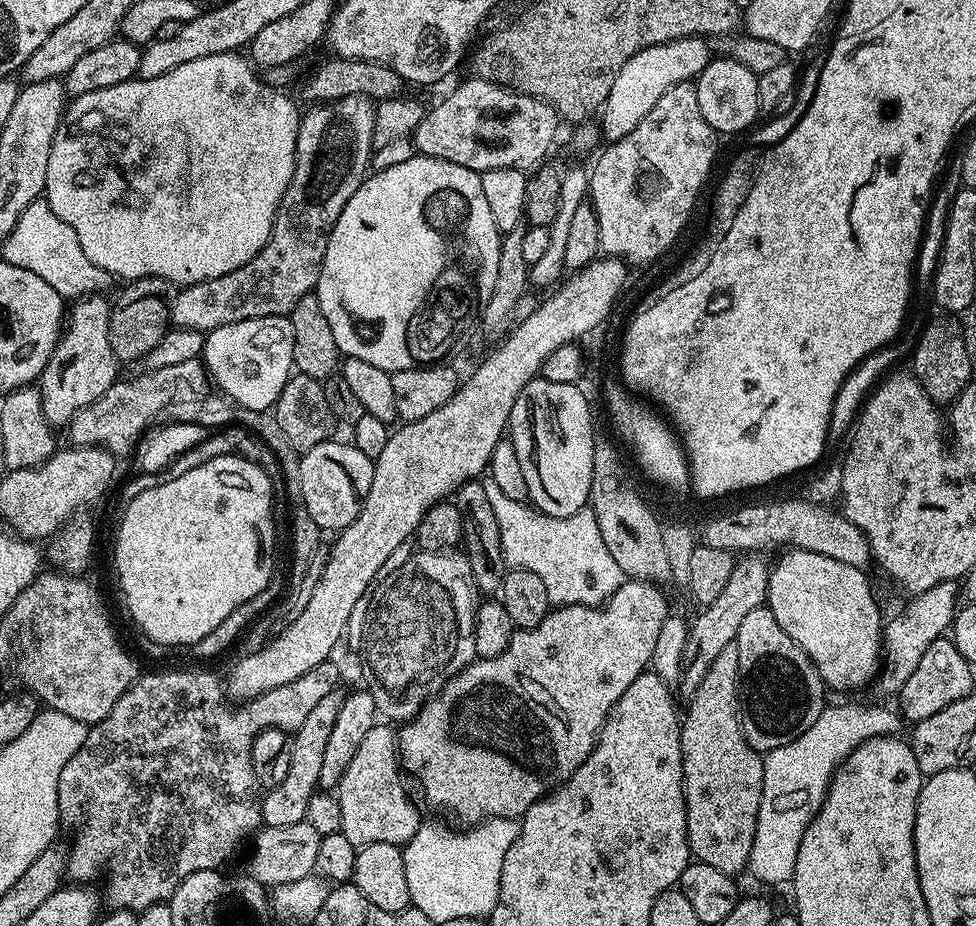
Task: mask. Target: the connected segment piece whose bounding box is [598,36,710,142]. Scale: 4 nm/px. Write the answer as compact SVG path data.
M687 36L658 46L648 46L638 50L634 58L626 58L598 116L598 127L603 139L608 142L621 140L638 126L638 122L642 122L642 118L646 118L646 114L650 114L650 110L654 110L658 98L662 98L670 86L695 81L700 71L708 65L708 44L709 41L703 36Z

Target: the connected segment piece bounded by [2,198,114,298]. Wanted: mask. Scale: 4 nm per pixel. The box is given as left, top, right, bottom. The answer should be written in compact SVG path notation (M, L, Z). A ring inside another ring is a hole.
M43 198L30 202L30 206L22 211L13 232L2 241L2 247L3 260L14 266L22 266L22 270L30 270L30 274L38 274L42 282L54 286L54 290L58 290L58 294L65 298L104 294L114 284L113 277L106 270L94 266L94 262L86 258L82 245L78 243L78 234L74 234L72 227L58 218L54 210L50 210L48 201Z

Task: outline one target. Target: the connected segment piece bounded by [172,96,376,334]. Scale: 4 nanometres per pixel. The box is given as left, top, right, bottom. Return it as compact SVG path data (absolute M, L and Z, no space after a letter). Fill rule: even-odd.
M347 96L341 100L320 102L309 108L312 109L309 112L305 111L300 118L294 174L290 178L290 186L286 186L286 194L282 194L282 202L276 211L274 226L266 246L262 246L262 250L258 250L258 254L254 254L254 258L250 258L250 262L246 262L246 266L238 266L238 270L230 270L230 274L222 274L222 278L210 278L206 282L198 282L197 284L181 287L177 291L174 298L174 306L172 307L172 324L175 327L192 328L195 332L207 334L218 326L226 326L230 322L246 322L246 318L288 316L294 310L294 306L298 306L298 302L302 302L302 298L309 296L313 289L315 289L320 277L320 271L322 270L322 262L326 258L326 242L330 242L330 234L334 230L334 222L338 222L338 214L342 214L342 210L346 210L346 202L350 202L350 198L354 198L354 190L358 190L358 186L370 172L370 161L376 139L376 104L369 100L367 96Z

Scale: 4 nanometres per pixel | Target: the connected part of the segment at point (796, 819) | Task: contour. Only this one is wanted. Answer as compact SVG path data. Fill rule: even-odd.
M829 703L806 734L794 738L794 742L786 742L786 746L763 753L761 802L746 867L754 879L764 884L787 885L791 881L802 834L806 834L809 822L819 812L836 769L859 744L875 736L890 736L901 731L901 717L893 709L892 712L880 704Z

